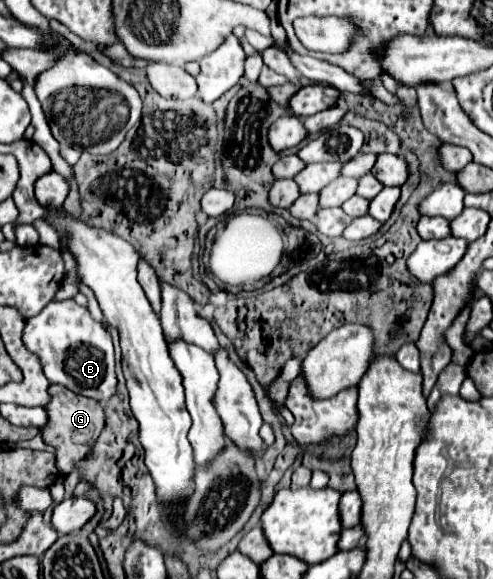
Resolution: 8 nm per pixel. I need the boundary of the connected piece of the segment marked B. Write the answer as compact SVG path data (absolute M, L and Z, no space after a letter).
M74 299L52 301L38 315L26 319L22 341L30 353L38 355L50 383L64 385L70 391L96 401L106 401L114 395L116 373L112 337L102 323L92 319L88 307L78 305Z

